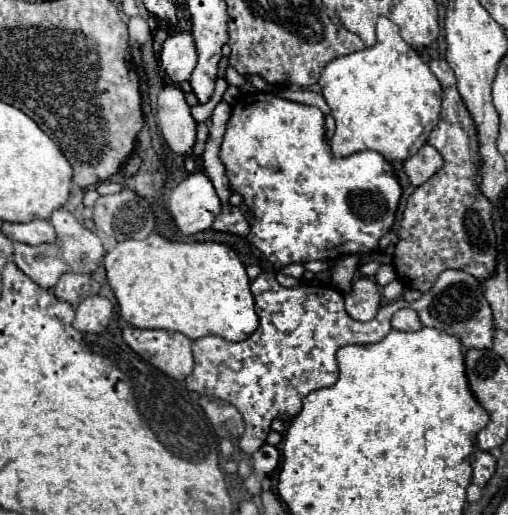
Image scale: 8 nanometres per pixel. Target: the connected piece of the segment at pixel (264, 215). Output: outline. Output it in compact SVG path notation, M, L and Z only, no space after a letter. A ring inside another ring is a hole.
M262 91L242 95L232 105L232 117L220 145L220 161L226 169L230 191L242 195L254 213L256 221L248 233L248 241L264 253L276 271L290 263L316 259L334 261L348 253L368 255L376 251L380 237L386 235L394 223L402 195L402 187L390 163L380 153L360 151L360 155L342 159L332 157L324 139L324 115L320 109Z

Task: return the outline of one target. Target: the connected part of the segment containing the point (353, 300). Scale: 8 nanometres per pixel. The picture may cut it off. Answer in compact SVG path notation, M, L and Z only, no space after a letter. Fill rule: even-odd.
M358 277L346 295L346 311L356 321L370 321L380 307L380 287L370 277Z

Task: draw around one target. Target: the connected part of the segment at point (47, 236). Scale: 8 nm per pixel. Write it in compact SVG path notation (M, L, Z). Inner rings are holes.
M34 219L30 223L2 223L2 233L12 241L22 241L28 245L40 245L46 241L54 241L54 227L44 219Z

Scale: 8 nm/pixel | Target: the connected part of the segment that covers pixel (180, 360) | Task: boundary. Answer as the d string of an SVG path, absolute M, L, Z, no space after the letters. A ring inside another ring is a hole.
M124 327L124 341L148 363L166 375L182 381L194 367L192 341L182 333L170 333L160 329L136 329Z

